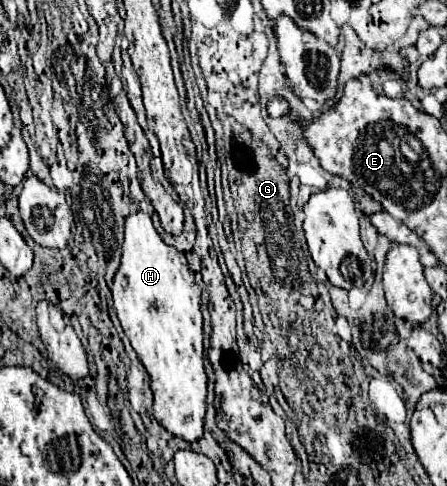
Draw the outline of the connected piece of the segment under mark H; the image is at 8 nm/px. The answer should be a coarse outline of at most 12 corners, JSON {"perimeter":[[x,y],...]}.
{"perimeter":[[151,215],[125,217],[113,307],[155,419],[203,435],[201,289]]}

